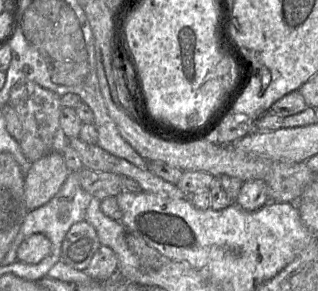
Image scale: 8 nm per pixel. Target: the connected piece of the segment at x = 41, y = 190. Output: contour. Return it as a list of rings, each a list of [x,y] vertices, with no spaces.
[[[53,152],[33,162],[24,183],[28,211],[48,203],[61,189],[69,173],[61,153]]]

